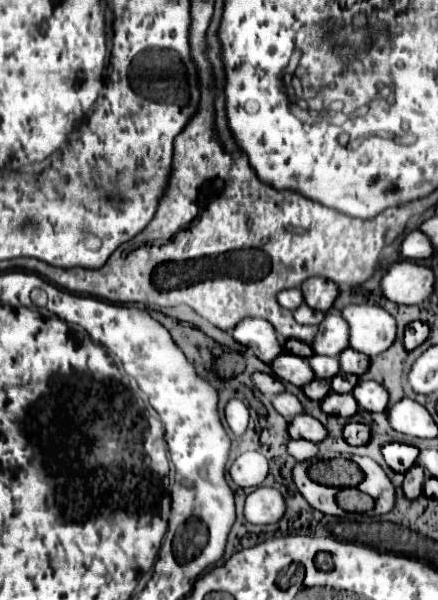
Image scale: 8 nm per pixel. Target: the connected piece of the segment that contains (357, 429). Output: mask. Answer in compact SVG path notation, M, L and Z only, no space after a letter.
M347 423L343 429L343 437L349 445L365 445L369 441L369 427L361 423Z

